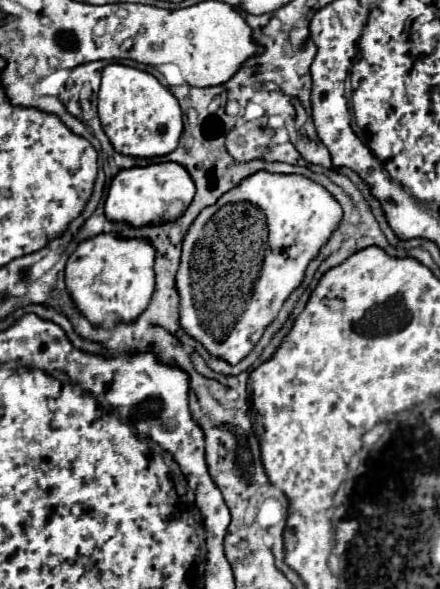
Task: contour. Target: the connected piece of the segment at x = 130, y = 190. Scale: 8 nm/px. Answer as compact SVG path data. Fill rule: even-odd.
M161 162L145 168L129 168L121 170L113 178L109 196L105 200L105 216L111 222L123 222L135 228L161 226L165 222L177 220L187 210L193 196L195 196L195 184L189 172L181 164Z

